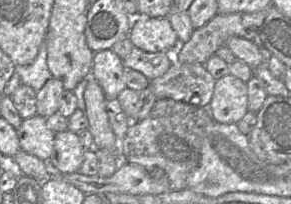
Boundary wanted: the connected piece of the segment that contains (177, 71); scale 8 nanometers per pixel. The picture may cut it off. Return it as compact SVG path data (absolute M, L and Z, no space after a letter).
M173 61L168 71L150 80L149 86L157 99L170 98L195 107L208 108L216 79L202 64Z

